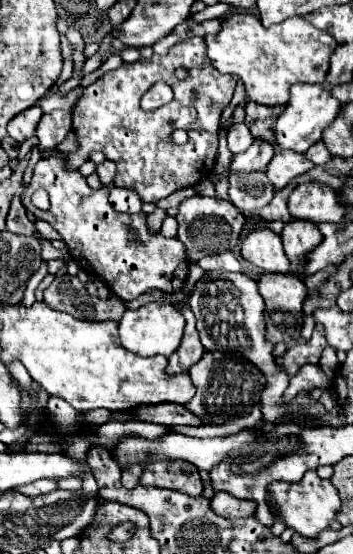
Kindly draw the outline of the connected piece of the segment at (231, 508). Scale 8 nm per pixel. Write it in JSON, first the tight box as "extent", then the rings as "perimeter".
{"extent":[211,492,257,518],"perimeter":[[[217,492],[211,498],[211,508],[215,510],[215,514],[219,514],[223,518],[247,518],[247,516],[255,514],[257,502],[239,500],[227,492]]]}

